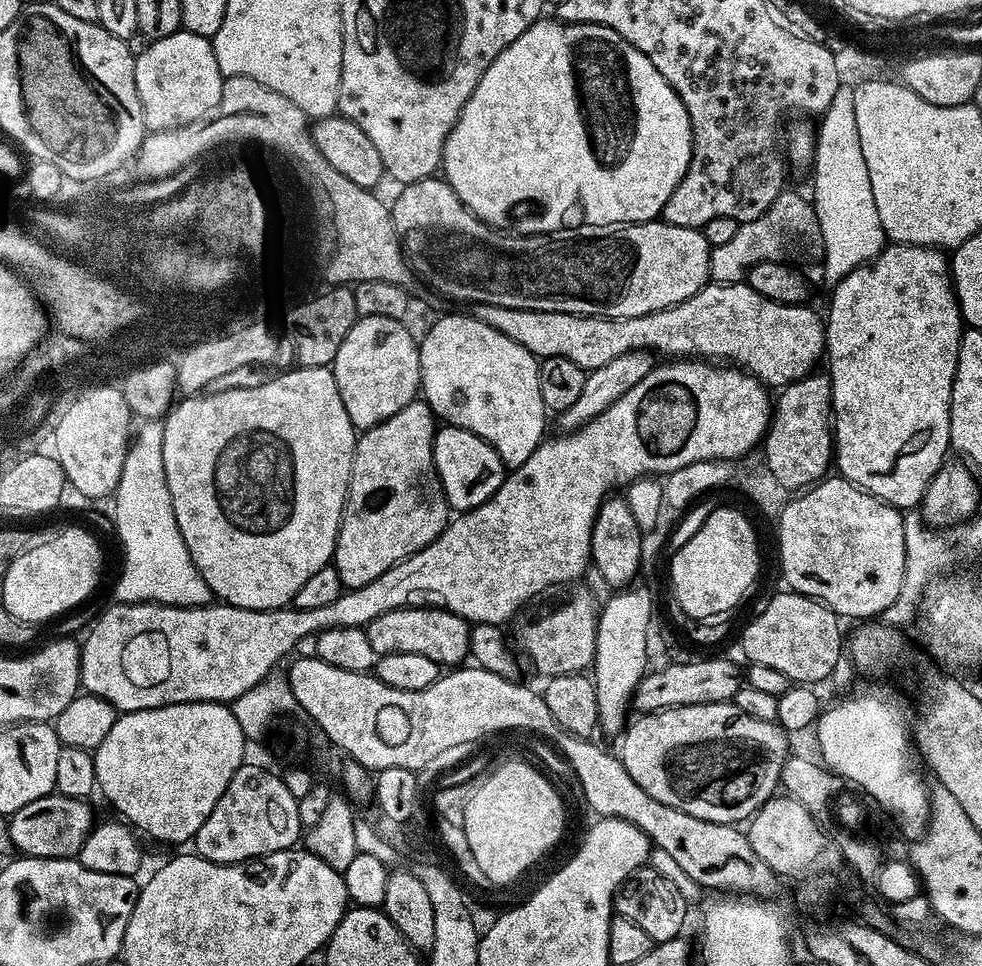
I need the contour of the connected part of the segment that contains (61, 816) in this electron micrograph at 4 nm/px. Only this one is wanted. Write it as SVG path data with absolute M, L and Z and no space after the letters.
M53 794L22 806L22 810L18 810L8 820L13 849L25 856L44 856L48 860L79 857L82 846L94 827L90 805L88 800Z

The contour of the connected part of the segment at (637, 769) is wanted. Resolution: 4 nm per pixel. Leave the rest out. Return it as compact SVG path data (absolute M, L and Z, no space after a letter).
M735 702L645 712L627 725L622 739L622 759L626 770L630 778L634 778L634 782L638 782L646 794L650 794L650 798L658 798L658 802L666 802L666 806L694 814L694 818L719 824L739 825L740 820L744 822L753 817L768 799L777 795L781 787L783 764L790 755L789 733L777 723L760 722L758 718L750 718L750 714L742 714Z

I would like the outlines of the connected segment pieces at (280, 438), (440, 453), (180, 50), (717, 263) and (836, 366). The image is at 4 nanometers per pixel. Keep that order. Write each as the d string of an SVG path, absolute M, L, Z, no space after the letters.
M296 366L293 369L293 372L284 372L273 380L265 379L258 386L228 389L222 393L189 395L163 417L162 462L166 470L166 486L174 506L174 518L178 518L178 530L186 542L186 550L190 550L194 566L210 586L213 597L225 604L232 604L235 608L269 612L275 608L289 607L295 601L299 588L317 570L329 567L336 554L336 539L340 533L340 519L344 517L344 503L348 500L348 483L352 477L358 429L350 422L346 406L342 406L342 394L338 394L331 367Z
M444 426L437 431L436 441L432 444L432 457L437 474L444 487L444 496L453 513L468 512L471 508L482 506L486 498L502 486L506 469L500 455L482 438L470 434L470 430L462 430Z
M181 30L151 41L145 53L136 58L136 89L142 102L145 129L174 130L205 116L218 102L225 79L209 37Z
M791 188L785 189L758 218L741 221L729 242L710 250L709 279L720 284L741 283L749 269L758 262L782 262L796 248L817 247L820 244L820 234L816 208L811 201Z
M889 243L885 248L876 255L868 264L858 266L850 274L846 274L846 278L842 278L831 289L832 301L828 304L828 316L826 312L826 323L824 325L824 346L826 349L826 364L828 360L828 368L826 374L832 383L832 442L834 445L834 468L839 475L845 476L850 482L854 482L862 490L866 490L870 495L878 497L880 500L886 501L887 504L893 504L894 507L901 510L909 510L921 503L924 499L924 492L928 489L928 483L934 478L934 474L940 468L944 467L946 457L950 452L950 406L952 405L952 387L954 386L954 374L958 366L958 346L960 345L960 335L966 331L966 325L960 314L960 304L956 301L956 289L952 286L952 274L950 271L950 260L941 249L923 248L922 246L914 246L913 244L893 244Z

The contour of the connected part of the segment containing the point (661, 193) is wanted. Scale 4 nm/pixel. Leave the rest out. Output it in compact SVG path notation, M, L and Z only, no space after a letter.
M541 18L518 34L518 38L490 62L478 86L474 86L474 94L470 94L444 143L442 176L478 219L518 236L533 236L539 232L557 232L565 227L569 223L568 215L575 208L580 211L579 219L586 224L644 224L647 220L657 219L664 211L666 198L670 198L678 182L682 182L691 157L692 127L686 106L682 106L682 98L678 98L670 82L658 74L654 62L650 62L642 50L630 46L626 38L601 24L565 24L555 18Z

